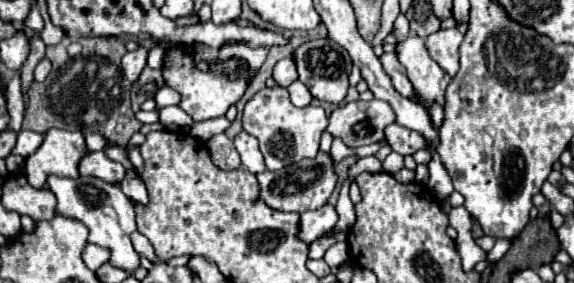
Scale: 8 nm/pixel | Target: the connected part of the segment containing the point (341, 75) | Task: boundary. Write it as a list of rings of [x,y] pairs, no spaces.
[[[317,38],[317,40],[309,40],[305,44],[301,44],[295,52],[293,52],[293,60],[297,66],[297,74],[299,80],[309,88],[309,92],[325,102],[333,102],[333,104],[341,104],[347,88],[349,88],[349,72],[351,72],[351,58],[349,54],[345,54],[345,50],[341,50],[341,46],[337,46],[337,42],[333,42],[331,38]]]

